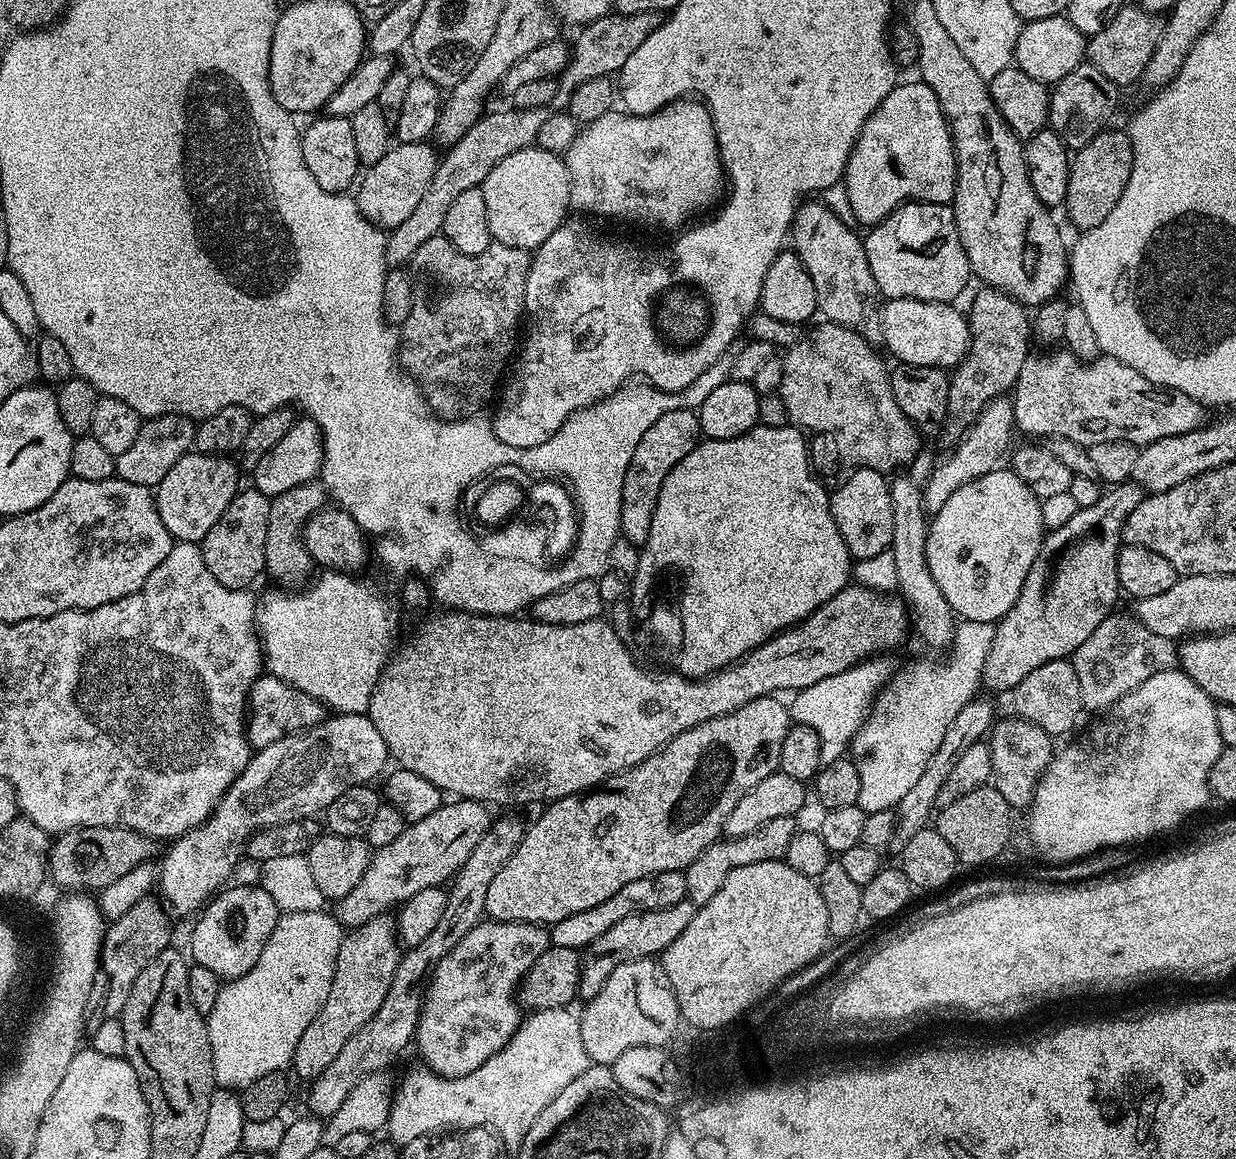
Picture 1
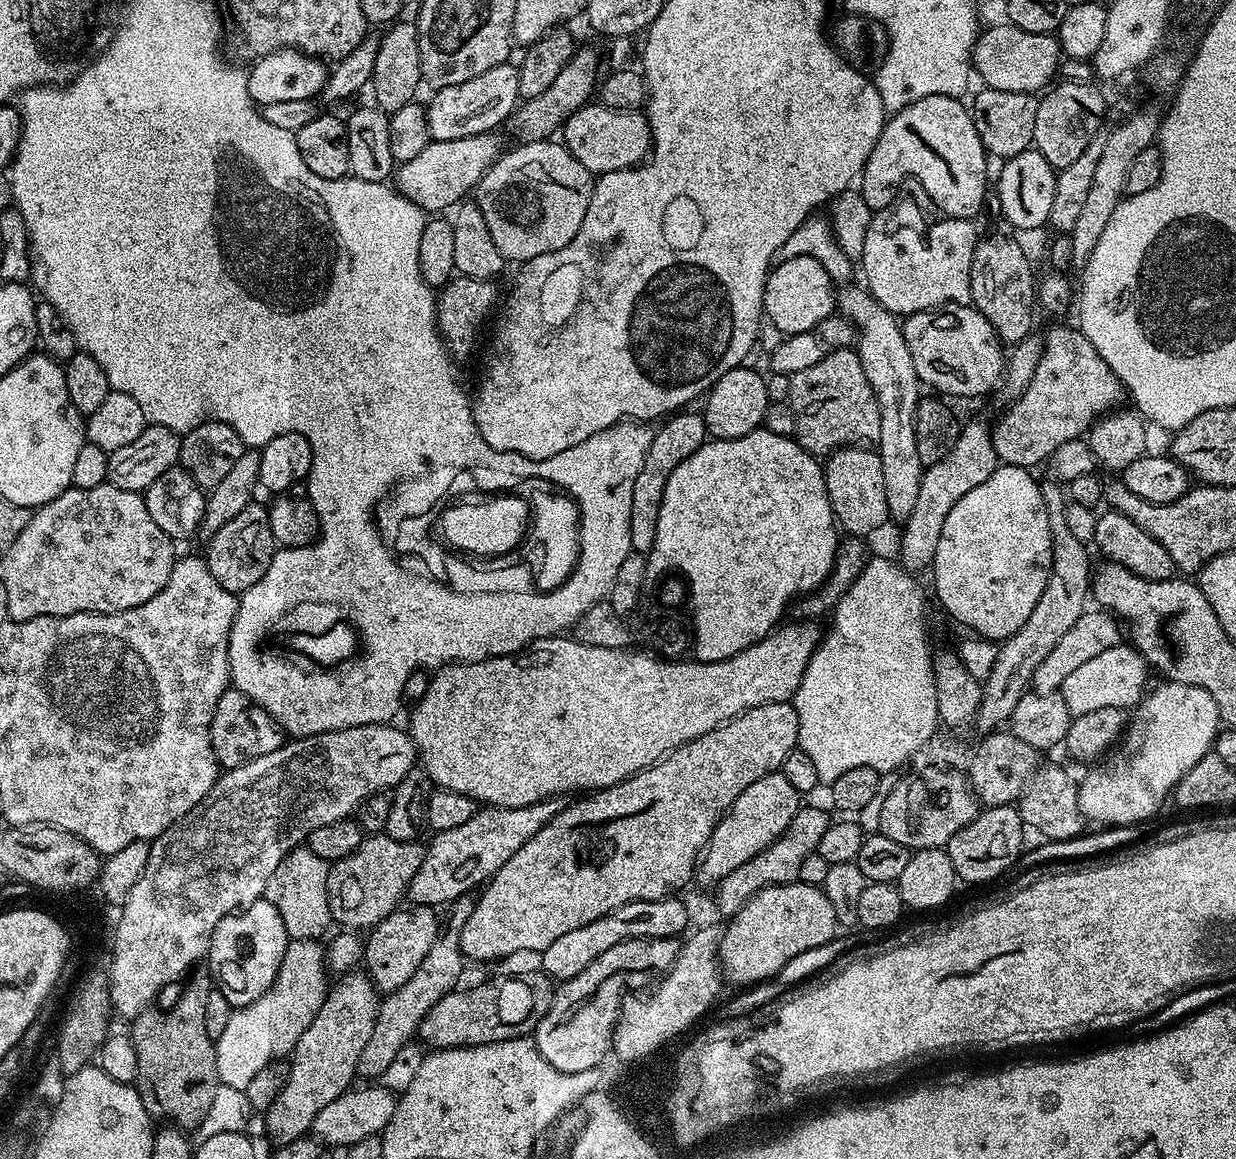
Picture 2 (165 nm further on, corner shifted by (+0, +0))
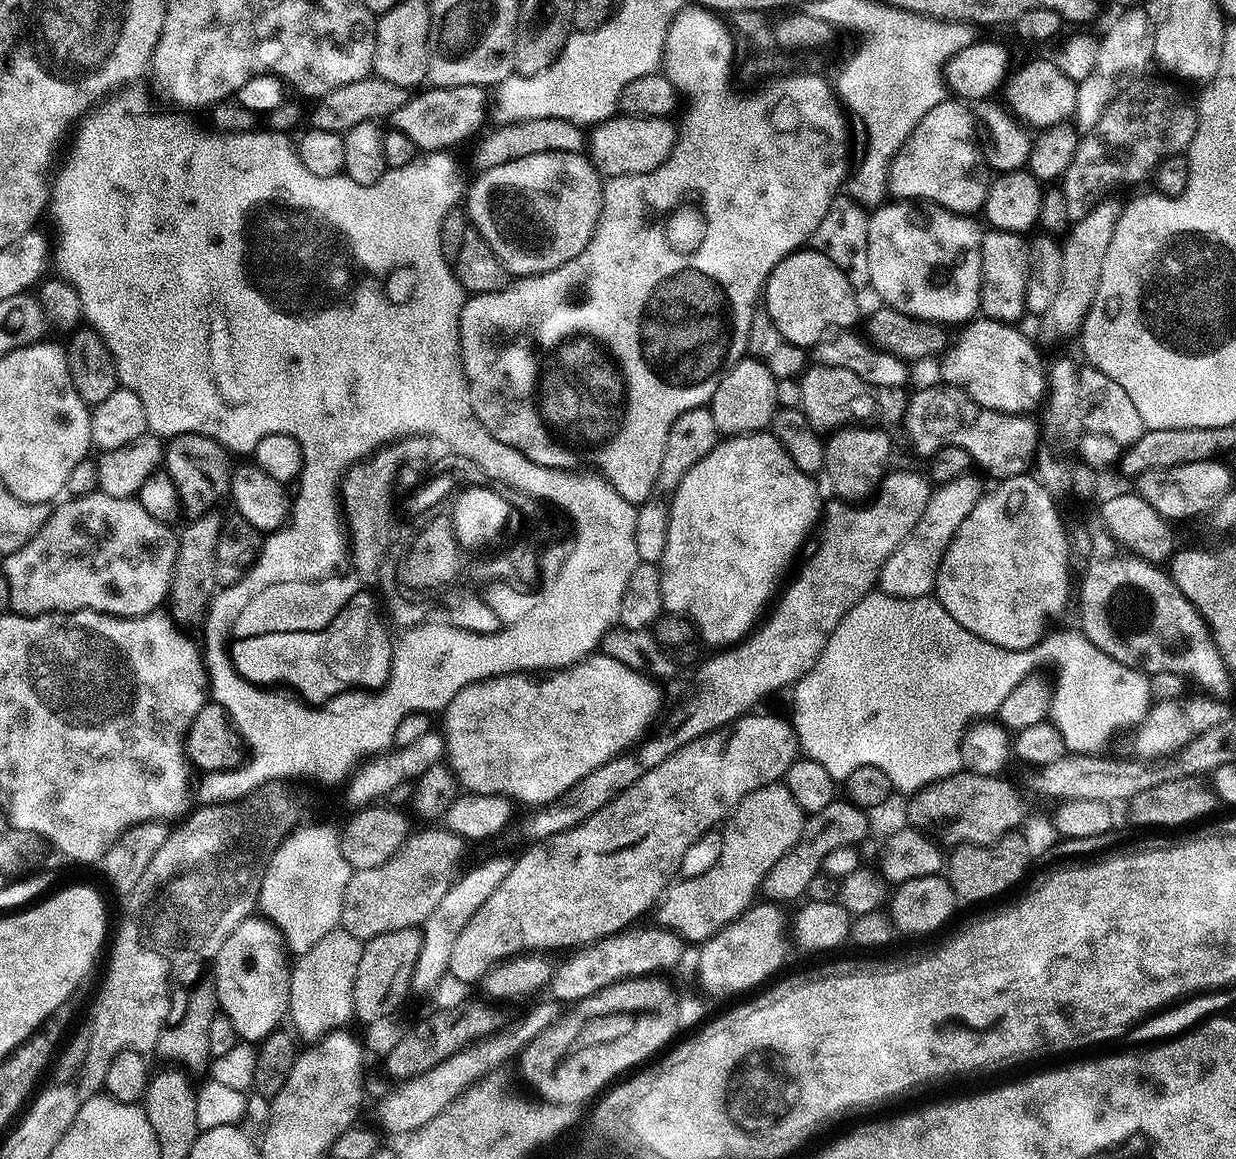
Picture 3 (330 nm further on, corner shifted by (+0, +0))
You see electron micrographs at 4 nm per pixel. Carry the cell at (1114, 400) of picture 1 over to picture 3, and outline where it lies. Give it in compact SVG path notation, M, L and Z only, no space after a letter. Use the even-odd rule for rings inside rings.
M937 384L937 388L914 393L904 408L904 436L918 455L931 458L944 448L961 448L981 473L989 472L996 482L1029 471L1041 443L1041 429L1031 415L995 412L974 402L961 388Z

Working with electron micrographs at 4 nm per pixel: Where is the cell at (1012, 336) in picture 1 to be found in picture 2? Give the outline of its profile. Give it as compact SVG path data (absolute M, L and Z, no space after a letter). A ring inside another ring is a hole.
M981 235L977 239L974 258L970 262L970 294L972 295L970 303L984 315L986 322L990 322L997 338L1005 345L1011 346L1022 338L1033 335L1032 307L1036 304L1036 292L1038 296L1038 280L1032 277L1032 264L1018 241L1011 240L1008 236Z

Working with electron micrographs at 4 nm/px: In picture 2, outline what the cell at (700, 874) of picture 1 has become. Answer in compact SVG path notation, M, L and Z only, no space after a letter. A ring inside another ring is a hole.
M801 806L798 814L794 814L790 826L786 826L782 835L774 842L770 842L770 846L766 846L766 850L762 850L762 854L754 854L754 858L750 858L750 862L742 862L742 866L738 866L738 870L730 870L730 874L726 874L726 878L722 878L719 884L715 885L716 908L724 915L724 918L735 916L738 909L749 898L758 894L758 890L762 890L766 886L795 884L799 881L802 861L810 858L810 854L816 852L818 842L822 842L822 834L826 834L828 829L830 815L828 816L829 809L825 808Z

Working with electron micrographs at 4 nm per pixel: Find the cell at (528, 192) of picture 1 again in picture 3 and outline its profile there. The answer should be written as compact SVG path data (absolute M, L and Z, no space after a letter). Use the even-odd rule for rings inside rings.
M530 154L530 158L485 168L479 174L466 192L466 215L513 277L558 270L586 250L596 232L604 197L604 180L587 155Z

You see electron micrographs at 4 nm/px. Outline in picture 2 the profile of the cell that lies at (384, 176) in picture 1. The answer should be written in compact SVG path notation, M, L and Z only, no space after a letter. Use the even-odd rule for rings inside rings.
M499 131L483 132L477 136L454 138L453 140L432 140L426 150L410 158L410 162L399 165L394 172L394 187L400 195L414 202L428 214L440 214L443 208L455 209L464 196L479 185L488 169L500 159L506 143Z

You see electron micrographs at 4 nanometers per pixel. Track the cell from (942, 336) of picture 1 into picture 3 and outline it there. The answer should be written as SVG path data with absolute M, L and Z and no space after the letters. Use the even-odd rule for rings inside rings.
M973 319L963 329L963 331L965 330L964 337L960 342L949 347L942 357L942 363L944 363L943 383L954 388L961 388L974 402L995 412L1035 413L1035 408L1039 409L1046 400L1046 364L1040 361L1039 350L1018 329L1019 327L1003 324L997 320Z

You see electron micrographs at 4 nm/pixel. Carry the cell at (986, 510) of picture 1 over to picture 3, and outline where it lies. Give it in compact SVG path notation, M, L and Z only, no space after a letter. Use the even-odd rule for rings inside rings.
M1028 474L1012 476L1009 480L999 481L995 485L996 489L993 492L985 491L981 495L978 506L974 506L974 510L970 510L970 515L966 517L966 522L962 522L962 526L958 526L958 534L954 534L954 538L950 542L950 546L940 563L940 569L936 575L936 587L934 589L935 599L939 600L940 605L948 611L950 618L954 618L954 622L966 626L966 630L970 630L970 634L978 634L978 638L982 638L994 646L1002 646L1007 652L1026 650L1027 648L1034 647L1040 640L1043 640L1053 625L1055 625L1052 623L1067 610L1068 595L1071 592L1073 595L1074 592L1072 572L1068 569L1068 560L1070 561L1069 533L1066 531L1066 528L1064 532L1064 524L1060 521L1060 512L1056 509L1051 496L1048 494L1046 490L1048 488L1039 479L1031 480L1030 477L1031 475Z

